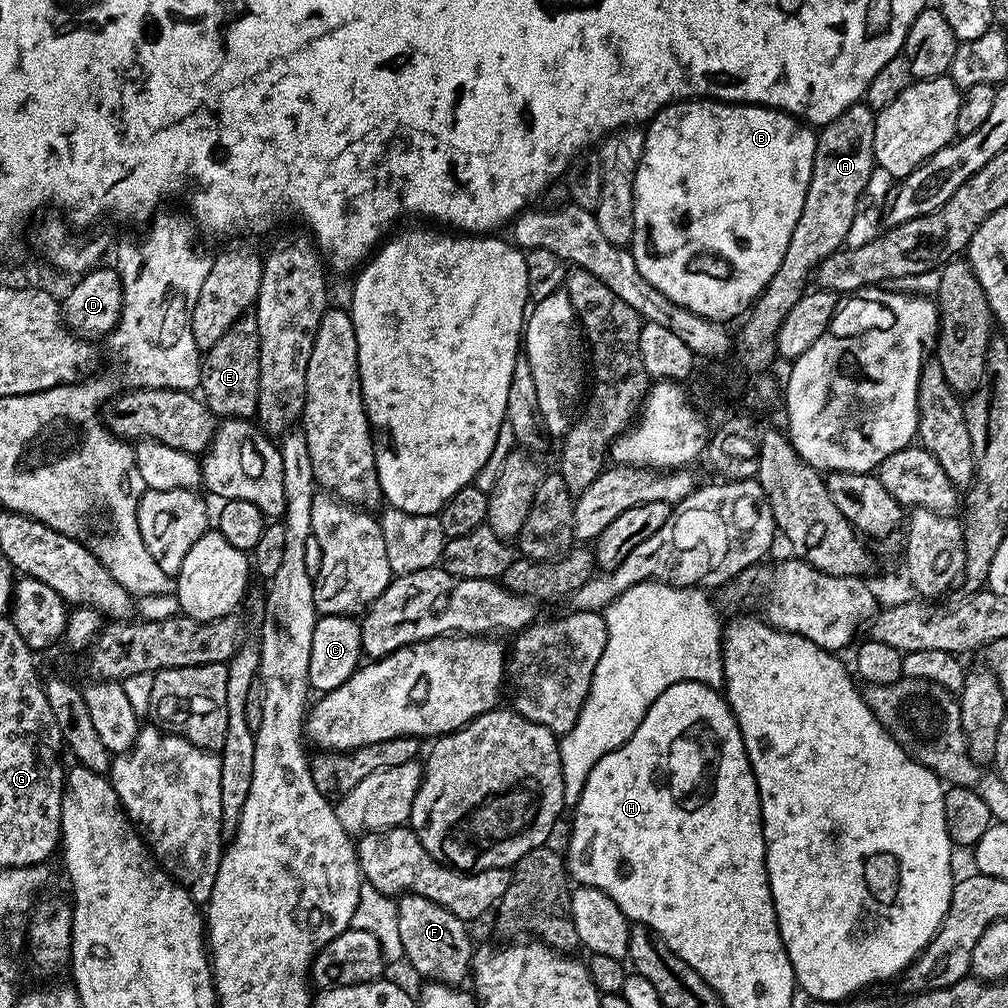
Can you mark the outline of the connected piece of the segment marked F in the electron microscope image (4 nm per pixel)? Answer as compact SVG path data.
M405 894L399 897L397 910L402 950L418 974L428 982L463 985L463 980L469 979L472 970L474 951L474 943L468 937L469 925L438 902L430 902L430 898L421 896Z

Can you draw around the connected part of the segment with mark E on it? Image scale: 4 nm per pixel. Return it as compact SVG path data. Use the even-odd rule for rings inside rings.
M245 314L214 342L212 348L207 349L202 356L202 371L200 373L200 388L203 399L218 418L229 420L252 420L256 416L258 406L258 380L260 374L260 343L258 342L258 322L255 315Z

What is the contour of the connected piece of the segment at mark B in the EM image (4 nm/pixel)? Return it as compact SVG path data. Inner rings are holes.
M697 98L678 100L675 104L664 107L659 114L647 121L644 153L634 182L634 234L630 251L638 266L638 274L642 274L642 278L646 278L646 282L650 282L654 290L662 290L662 294L666 294L670 302L686 306L686 310L702 318L729 322L735 316L743 317L753 303L759 300L770 278L774 278L778 266L782 266L786 246L790 246L790 234L794 234L798 218L802 218L802 206L806 202L806 190L810 186L810 174L814 166L816 138L817 133L796 117L759 104L730 104L722 100Z

